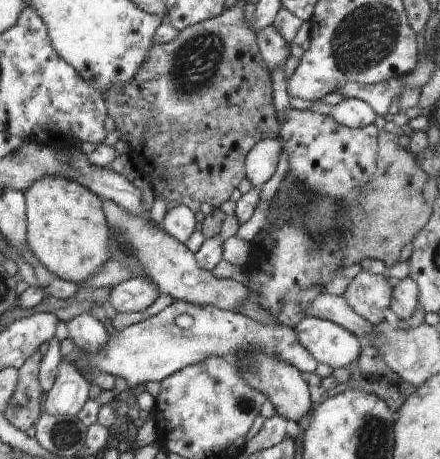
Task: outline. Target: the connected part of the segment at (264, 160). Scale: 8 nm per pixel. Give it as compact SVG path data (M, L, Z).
M278 139L257 142L246 155L245 176L254 187L261 188L278 170L278 160L283 146Z

